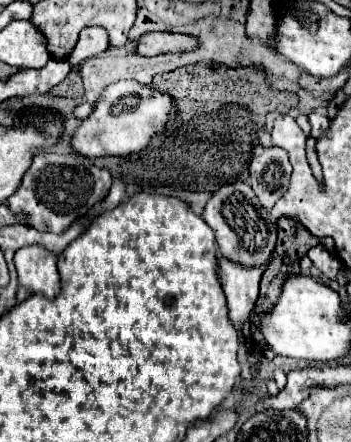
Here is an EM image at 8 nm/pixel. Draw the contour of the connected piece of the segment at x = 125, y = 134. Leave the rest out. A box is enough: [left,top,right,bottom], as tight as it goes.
[70,81,174,159]

